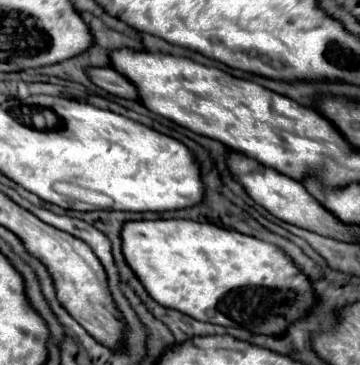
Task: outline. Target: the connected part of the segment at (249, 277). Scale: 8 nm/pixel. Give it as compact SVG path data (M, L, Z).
M136 220L128 222L120 232L124 242L124 258L132 266L136 278L146 292L162 306L180 310L196 320L220 326L246 328L258 334L278 336L286 326L316 304L310 280L292 264L292 260L276 246L236 230L226 230L208 222L194 220Z

